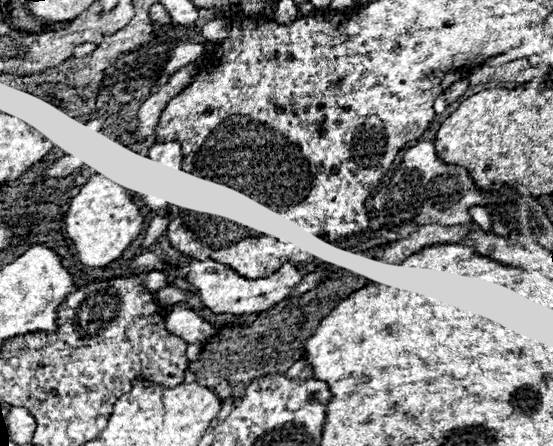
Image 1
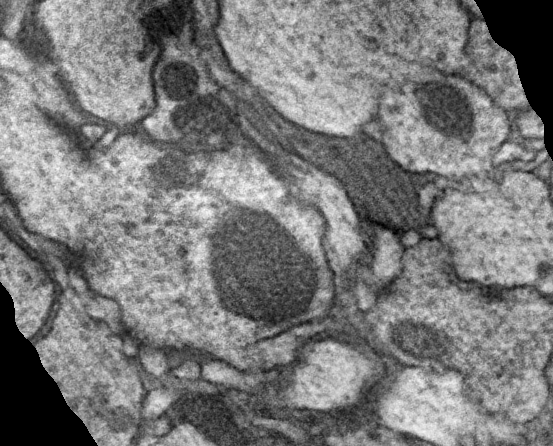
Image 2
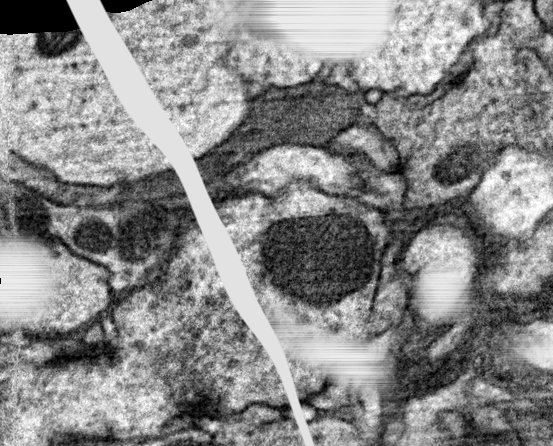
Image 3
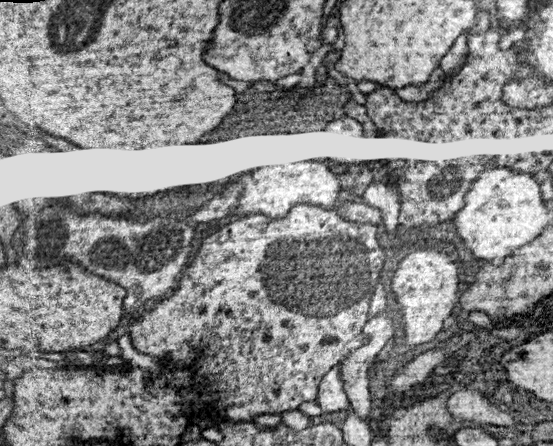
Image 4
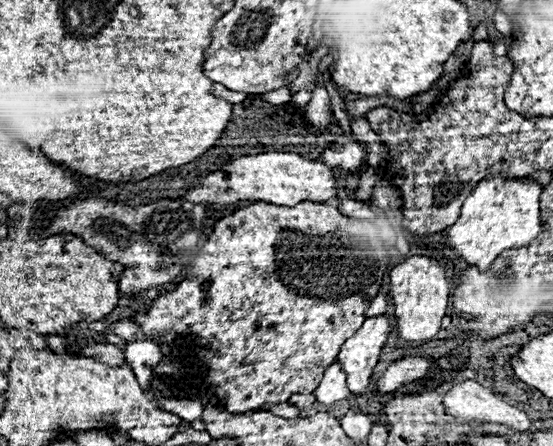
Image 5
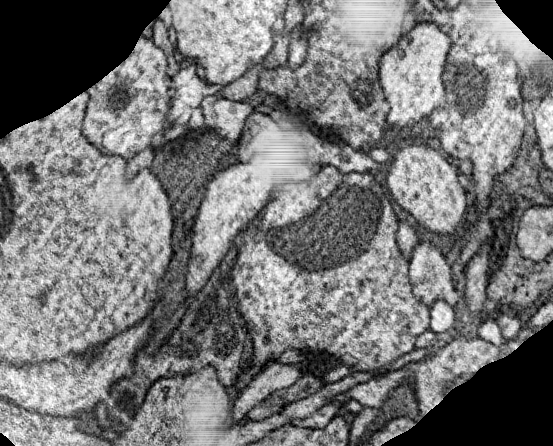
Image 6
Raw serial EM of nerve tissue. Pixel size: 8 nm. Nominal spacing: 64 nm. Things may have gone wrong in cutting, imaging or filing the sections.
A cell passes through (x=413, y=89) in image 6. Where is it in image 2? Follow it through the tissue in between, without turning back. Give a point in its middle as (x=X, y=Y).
(x=419, y=404)

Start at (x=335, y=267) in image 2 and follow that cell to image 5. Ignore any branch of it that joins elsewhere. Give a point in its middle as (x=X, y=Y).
(x=278, y=177)

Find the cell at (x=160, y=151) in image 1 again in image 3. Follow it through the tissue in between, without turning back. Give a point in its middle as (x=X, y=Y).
(x=390, y=302)

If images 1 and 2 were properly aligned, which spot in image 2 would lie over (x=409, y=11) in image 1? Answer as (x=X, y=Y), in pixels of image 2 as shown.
(x=40, y=206)

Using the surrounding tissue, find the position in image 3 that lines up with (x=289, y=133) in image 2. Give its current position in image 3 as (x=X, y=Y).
(x=214, y=160)

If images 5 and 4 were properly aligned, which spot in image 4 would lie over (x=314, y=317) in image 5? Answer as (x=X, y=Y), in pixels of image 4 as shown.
(x=308, y=330)

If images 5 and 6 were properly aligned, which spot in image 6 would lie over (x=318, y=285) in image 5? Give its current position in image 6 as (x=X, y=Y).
(x=341, y=251)

